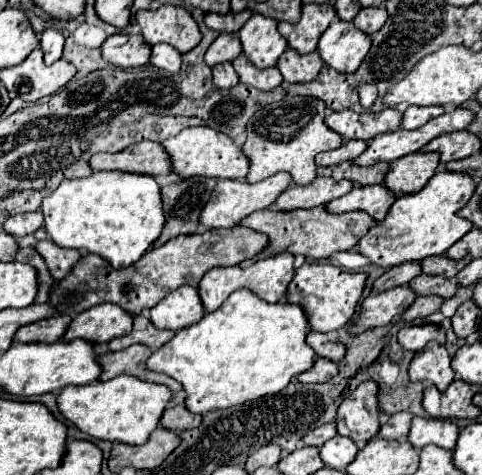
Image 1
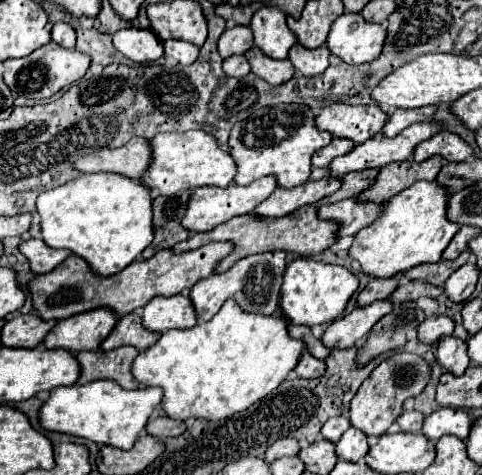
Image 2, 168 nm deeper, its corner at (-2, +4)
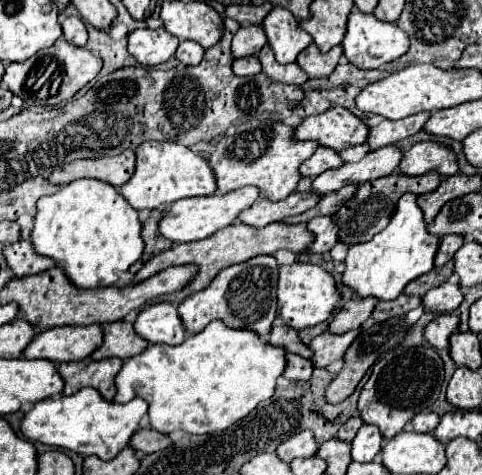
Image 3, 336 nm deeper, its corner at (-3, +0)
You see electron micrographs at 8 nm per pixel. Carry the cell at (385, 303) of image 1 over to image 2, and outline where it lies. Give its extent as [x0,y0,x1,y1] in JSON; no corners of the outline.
[320,299,392,349]

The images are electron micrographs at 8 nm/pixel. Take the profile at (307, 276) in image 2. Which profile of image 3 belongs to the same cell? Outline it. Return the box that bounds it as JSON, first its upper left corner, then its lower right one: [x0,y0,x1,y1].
[277,263,341,329]

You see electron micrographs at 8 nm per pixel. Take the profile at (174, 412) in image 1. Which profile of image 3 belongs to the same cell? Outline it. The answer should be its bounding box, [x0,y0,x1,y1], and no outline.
[131,429,171,453]

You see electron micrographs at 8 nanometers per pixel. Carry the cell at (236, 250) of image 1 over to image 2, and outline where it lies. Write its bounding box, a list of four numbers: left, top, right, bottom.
[30,243,232,321]

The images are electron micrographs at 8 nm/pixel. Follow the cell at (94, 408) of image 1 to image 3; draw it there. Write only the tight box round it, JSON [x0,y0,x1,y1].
[21,387,149,459]

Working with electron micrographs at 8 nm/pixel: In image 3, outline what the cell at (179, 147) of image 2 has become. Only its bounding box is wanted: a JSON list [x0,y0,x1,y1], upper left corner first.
[119,141,217,211]

